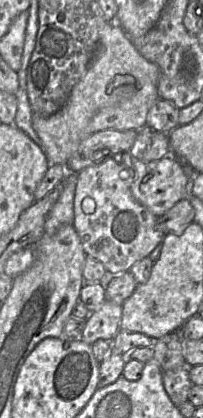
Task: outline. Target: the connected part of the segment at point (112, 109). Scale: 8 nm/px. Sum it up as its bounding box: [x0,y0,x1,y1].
[32,22,159,164]

